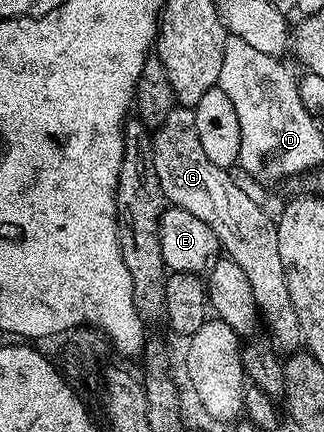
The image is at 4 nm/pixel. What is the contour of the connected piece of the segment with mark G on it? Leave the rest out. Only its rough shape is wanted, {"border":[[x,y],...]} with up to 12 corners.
{"border":[[194,108],[154,130],[153,167],[253,287],[274,344],[304,344],[277,224],[201,147]]}

